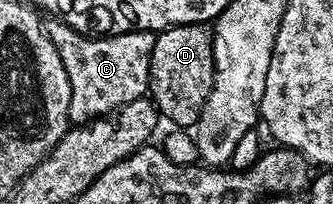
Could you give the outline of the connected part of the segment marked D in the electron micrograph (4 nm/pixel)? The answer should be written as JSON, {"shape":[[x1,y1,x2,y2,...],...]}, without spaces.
{"shape":[[184,23,156,32,153,52,149,58,149,90,153,106,162,116,165,115,177,129,189,129,201,115,201,106,207,101,213,84,213,32,204,23]]}

